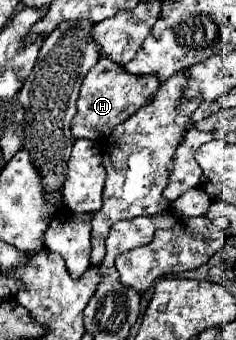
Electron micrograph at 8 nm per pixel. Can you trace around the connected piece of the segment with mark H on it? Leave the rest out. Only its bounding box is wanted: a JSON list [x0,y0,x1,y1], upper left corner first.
[72,57,160,141]

